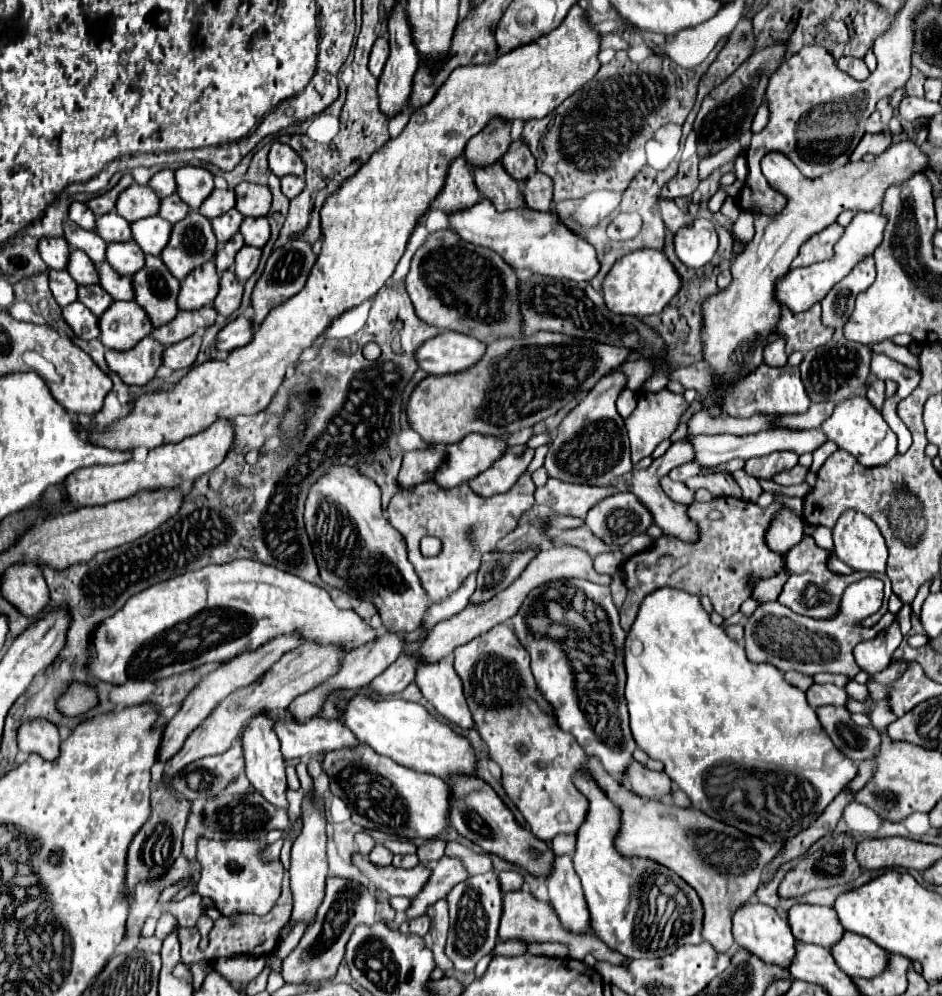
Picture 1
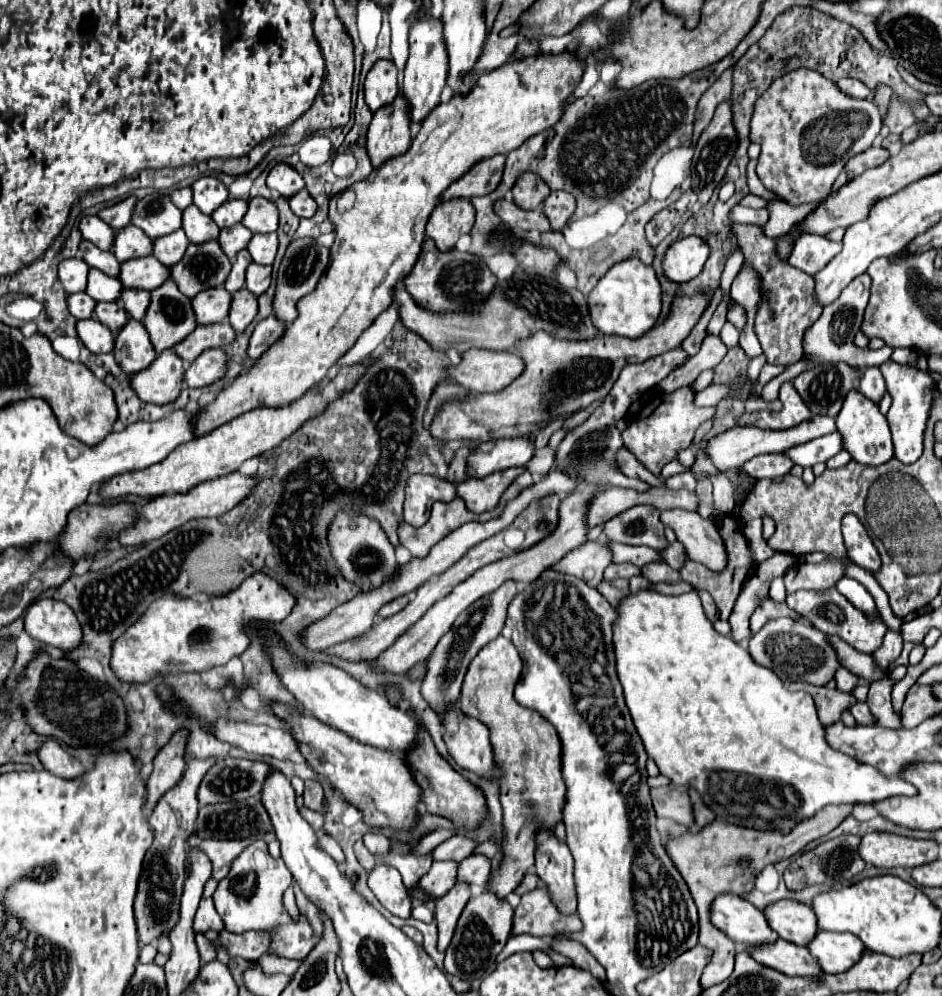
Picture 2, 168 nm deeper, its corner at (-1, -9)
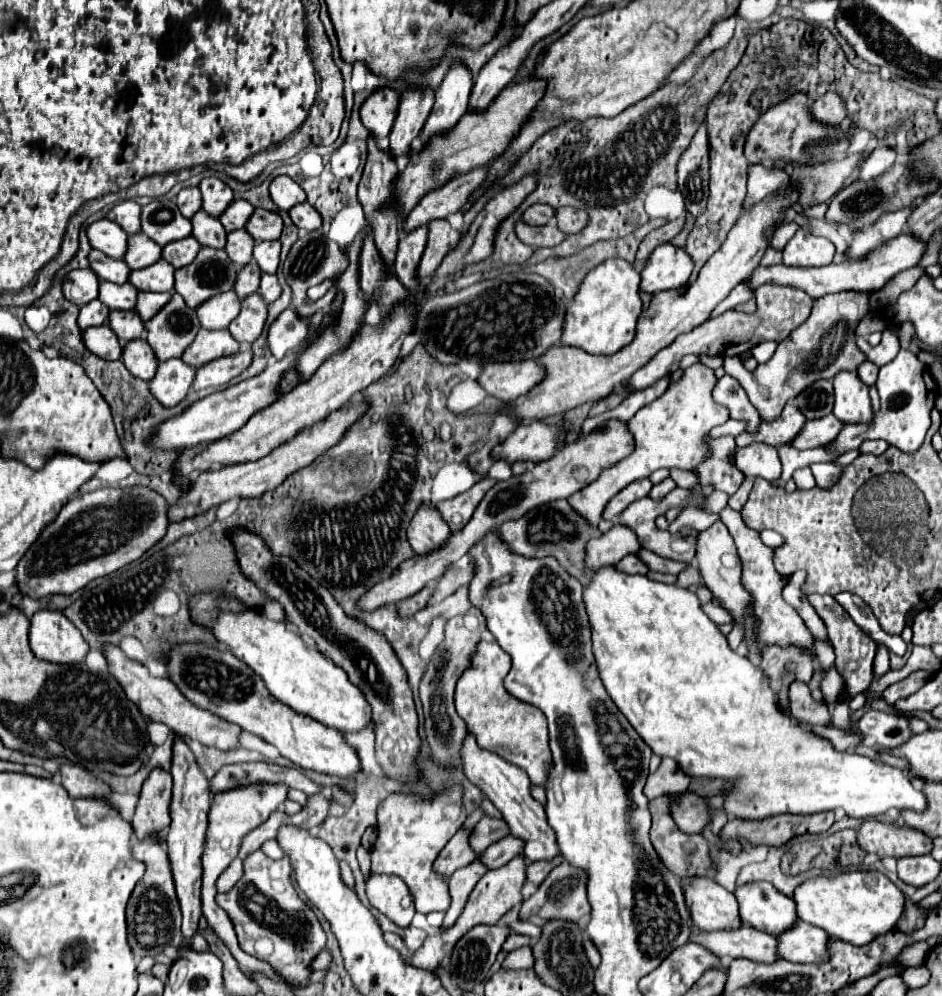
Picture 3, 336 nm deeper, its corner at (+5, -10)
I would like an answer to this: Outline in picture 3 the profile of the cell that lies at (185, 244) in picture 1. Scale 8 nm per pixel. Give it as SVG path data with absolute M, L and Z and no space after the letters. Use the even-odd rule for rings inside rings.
M201 248L193 264L175 272L175 292L195 310L211 296L233 290L237 272L237 266L229 260L225 250Z

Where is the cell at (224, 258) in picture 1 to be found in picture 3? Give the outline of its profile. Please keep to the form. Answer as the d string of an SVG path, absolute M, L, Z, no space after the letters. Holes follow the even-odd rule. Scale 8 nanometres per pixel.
M249 262L247 266L243 266L239 270L239 276L237 276L237 284L235 284L235 292L239 298L245 298L245 296L251 296L257 292L259 288L259 280L261 280L261 270L255 262Z

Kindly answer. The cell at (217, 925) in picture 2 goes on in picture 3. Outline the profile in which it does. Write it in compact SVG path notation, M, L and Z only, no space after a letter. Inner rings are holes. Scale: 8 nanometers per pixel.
M249 784L245 788L235 788L229 792L219 792L213 796L213 804L209 810L209 824L207 824L207 834L205 834L205 854L201 856L201 864L203 864L203 888L201 888L201 902L203 902L203 914L209 920L209 926L217 932L217 936L227 944L227 948L231 950L233 958L239 962L243 974L247 970L257 970L257 972L265 972L267 976L279 978L283 980L279 974L275 974L273 970L267 970L263 966L261 960L245 954L239 944L237 944L237 936L233 930L233 924L227 916L227 912L223 908L217 906L215 902L215 880L219 878L219 874L237 858L239 848L241 848L241 840L255 830L257 826L261 826L271 812L275 812L279 808L279 804L285 802L289 788L285 788L285 784Z

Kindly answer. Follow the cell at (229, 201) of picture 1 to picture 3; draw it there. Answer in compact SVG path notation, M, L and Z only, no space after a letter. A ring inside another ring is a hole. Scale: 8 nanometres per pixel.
M233 200L233 204L229 204L229 210L225 210L219 220L227 232L233 232L247 224L253 210L255 208L247 200Z

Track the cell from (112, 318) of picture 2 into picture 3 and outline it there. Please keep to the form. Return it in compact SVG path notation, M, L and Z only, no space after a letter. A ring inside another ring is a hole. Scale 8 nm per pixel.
M113 310L109 314L109 326L117 334L117 338L125 340L125 342L141 338L145 334L145 324L137 316L135 310L131 310L131 312L117 312L117 310Z

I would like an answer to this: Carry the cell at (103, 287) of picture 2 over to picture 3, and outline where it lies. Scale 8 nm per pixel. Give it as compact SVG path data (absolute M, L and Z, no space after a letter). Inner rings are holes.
M101 282L99 288L99 300L107 304L111 310L135 310L137 304L137 288L133 284L113 284L113 282Z

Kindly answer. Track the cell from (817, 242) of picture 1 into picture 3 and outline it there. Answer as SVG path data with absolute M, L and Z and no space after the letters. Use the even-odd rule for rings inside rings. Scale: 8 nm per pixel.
M801 226L783 250L785 266L827 266L833 262L835 246L827 238L813 236L807 226Z

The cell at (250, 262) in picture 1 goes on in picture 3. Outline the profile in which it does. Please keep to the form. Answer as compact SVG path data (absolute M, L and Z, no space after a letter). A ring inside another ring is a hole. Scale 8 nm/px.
M263 274L263 276L261 276L259 294L263 296L263 300L265 300L267 304L269 304L269 302L275 302L275 300L281 296L281 286L279 286L279 280L277 280L277 276Z

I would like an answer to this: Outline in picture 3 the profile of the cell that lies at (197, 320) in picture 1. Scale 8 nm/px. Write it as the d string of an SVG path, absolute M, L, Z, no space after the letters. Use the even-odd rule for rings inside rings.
M201 328L195 342L185 350L183 362L199 368L199 366L203 366L215 358L231 356L237 350L239 350L239 344L237 344L237 340L233 340L233 336L227 330L209 332L209 330Z

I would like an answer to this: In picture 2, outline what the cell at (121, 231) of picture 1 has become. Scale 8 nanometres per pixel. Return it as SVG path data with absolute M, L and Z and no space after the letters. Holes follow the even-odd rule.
M127 225L115 233L115 243L113 243L111 251L119 259L119 263L123 263L133 257L151 255L153 245L151 245L151 239L139 227Z

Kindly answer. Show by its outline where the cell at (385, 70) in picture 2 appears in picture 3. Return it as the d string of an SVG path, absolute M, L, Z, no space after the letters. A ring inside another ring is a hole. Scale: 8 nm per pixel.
M391 88L377 90L371 94L361 108L361 122L371 132L371 136L385 138L391 132L399 108L399 94Z

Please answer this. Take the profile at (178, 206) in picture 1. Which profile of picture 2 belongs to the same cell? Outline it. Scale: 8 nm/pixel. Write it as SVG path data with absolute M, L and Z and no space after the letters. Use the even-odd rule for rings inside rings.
M195 205L183 211L183 231L191 243L203 243L209 239L217 239L219 227L211 217L203 215Z

